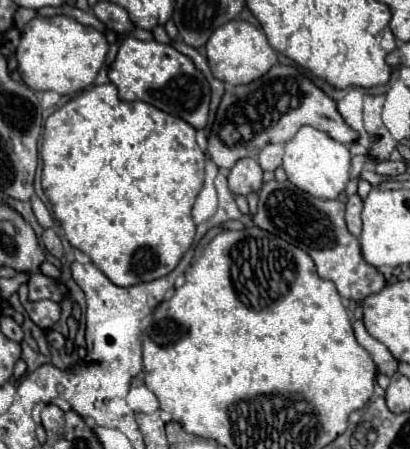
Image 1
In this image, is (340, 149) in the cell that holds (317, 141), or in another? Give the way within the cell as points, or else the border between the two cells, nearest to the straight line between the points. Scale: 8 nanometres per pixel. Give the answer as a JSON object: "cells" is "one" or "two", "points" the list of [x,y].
{"cells":"one","points":[[329,148]]}

